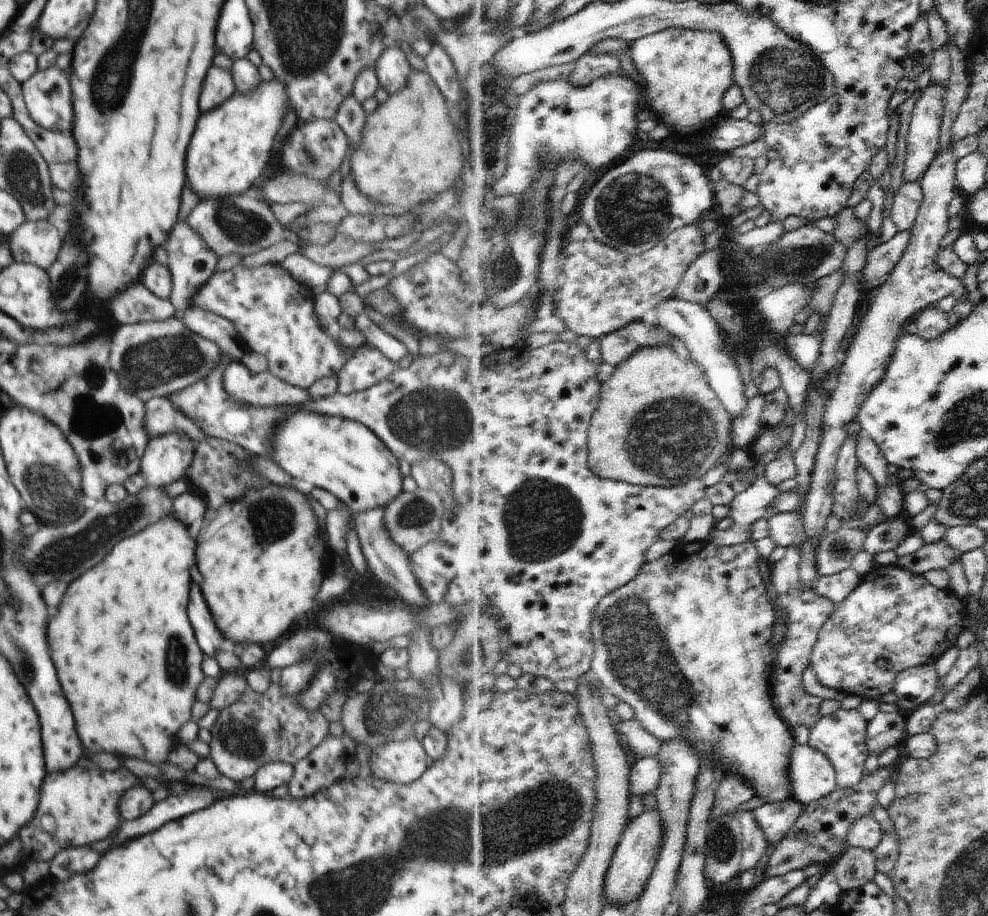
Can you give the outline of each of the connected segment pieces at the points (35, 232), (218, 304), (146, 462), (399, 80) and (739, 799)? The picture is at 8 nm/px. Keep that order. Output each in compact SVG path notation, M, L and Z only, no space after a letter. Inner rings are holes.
M25 220L19 228L14 230L9 238L8 246L16 262L36 264L40 268L47 269L56 261L63 238L60 224L48 220Z
M242 263L225 272L215 272L192 296L192 307L204 308L230 320L248 351L264 355L268 370L296 387L310 388L324 377L337 377L356 348L346 350L320 328L314 311L315 295L296 282L281 264L247 268Z
M170 432L170 434L160 434L156 438L150 439L146 452L140 462L139 474L146 480L146 485L153 488L162 488L175 480L187 479L188 469L193 461L196 444L192 438L188 438L184 432Z
M401 47L386 48L376 60L374 68L378 82L388 94L396 94L408 86L412 67Z
M740 774L736 776L727 776L720 786L714 802L714 808L712 808L712 820L718 820L718 818L724 818L724 816L730 816L730 814L736 813L742 806L744 806L756 796L756 790L748 784L747 778L742 778Z

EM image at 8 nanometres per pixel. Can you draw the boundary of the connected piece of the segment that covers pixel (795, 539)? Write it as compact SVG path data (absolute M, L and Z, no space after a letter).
M800 511L780 513L771 520L771 537L777 545L786 549L798 546L804 550L808 542L805 514Z

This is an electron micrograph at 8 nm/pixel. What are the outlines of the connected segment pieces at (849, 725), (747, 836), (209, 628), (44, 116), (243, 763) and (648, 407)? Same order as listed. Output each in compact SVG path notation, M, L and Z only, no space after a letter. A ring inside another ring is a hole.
M843 709L824 717L812 729L810 744L828 754L828 758L835 763L836 774L839 774L839 786L854 789L864 780L866 762L871 754L868 729L871 722L864 716L863 711L857 709Z
M743 811L740 815L743 822L745 857L743 858L742 871L758 868L760 860L764 858L768 846L771 846L766 832L760 828L756 811Z
M192 584L192 590L190 590L188 610L190 610L190 624L194 628L198 646L203 650L204 655L216 656L216 652L222 648L225 638L217 627L208 604L196 584Z
M54 66L48 70L37 70L28 80L21 83L26 108L38 126L53 131L71 132L74 109L69 79L69 72L60 71Z
M280 682L272 683L265 691L254 692L250 687L244 690L242 698L220 711L218 719L209 731L212 740L209 743L210 758L219 770L220 775L241 782L245 778L252 778L261 766L271 762L289 763L290 765L302 761L329 734L329 722L324 718L321 710L304 710L298 704L297 694L282 694Z
M648 346L648 348L640 350L635 357L630 358L628 362L624 362L622 366L616 369L611 378L603 382L602 402L596 411L595 417L592 419L591 438L589 441L589 465L594 470L596 476L600 476L604 480L610 479L618 482L627 482L636 486L680 486L688 484L691 480L704 478L712 468L716 468L722 462L722 456L726 452L733 453L735 444L734 438L732 438L732 424L734 424L735 417L728 410L727 406L724 406L724 402L722 402L717 390L711 385L707 369L700 365L692 356L684 360L678 354L678 350L674 350L673 346Z

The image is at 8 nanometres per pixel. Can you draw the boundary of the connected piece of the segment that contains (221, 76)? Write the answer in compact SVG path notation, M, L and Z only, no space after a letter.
M210 66L202 92L200 92L200 110L210 110L222 106L235 93L235 82L232 73L218 66Z

